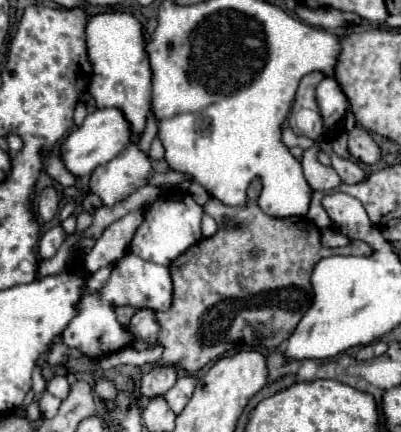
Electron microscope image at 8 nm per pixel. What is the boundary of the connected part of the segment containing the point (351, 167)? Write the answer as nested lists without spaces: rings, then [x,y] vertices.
[[[336,154],[332,158],[332,168],[338,172],[338,176],[342,178],[344,184],[358,184],[358,182],[362,182],[366,178],[364,170],[356,162],[344,160],[344,158],[336,156]]]

